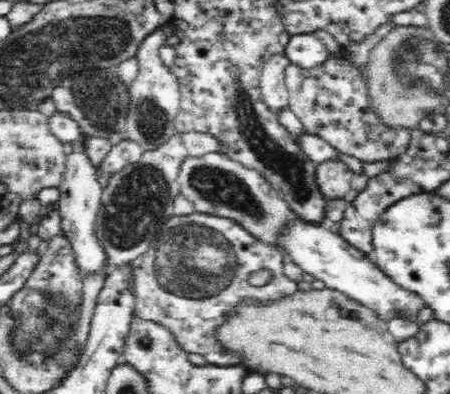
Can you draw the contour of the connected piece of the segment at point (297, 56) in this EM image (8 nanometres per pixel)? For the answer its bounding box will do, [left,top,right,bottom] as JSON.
[283,33,331,69]

